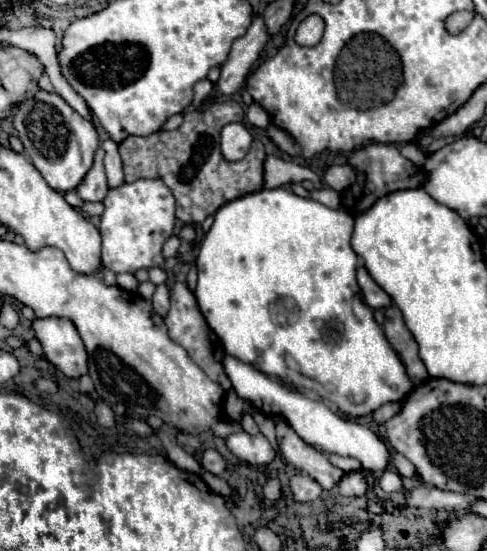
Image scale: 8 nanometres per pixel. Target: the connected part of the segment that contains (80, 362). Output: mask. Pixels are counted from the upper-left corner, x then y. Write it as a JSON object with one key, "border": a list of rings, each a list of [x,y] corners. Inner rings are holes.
{"border":[[[35,318],[35,338],[43,346],[45,358],[55,364],[67,378],[81,378],[87,374],[87,352],[83,340],[67,318]]]}

